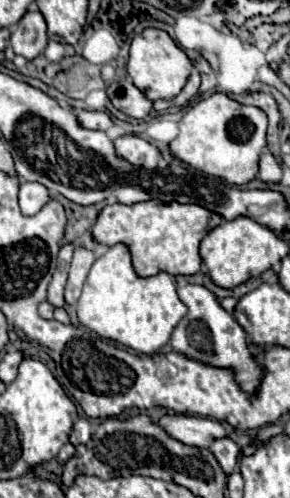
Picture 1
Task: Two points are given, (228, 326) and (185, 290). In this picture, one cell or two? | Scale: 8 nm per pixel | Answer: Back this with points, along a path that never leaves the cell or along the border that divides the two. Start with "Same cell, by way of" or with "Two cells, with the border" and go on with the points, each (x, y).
Same cell, by way of (201, 293)

